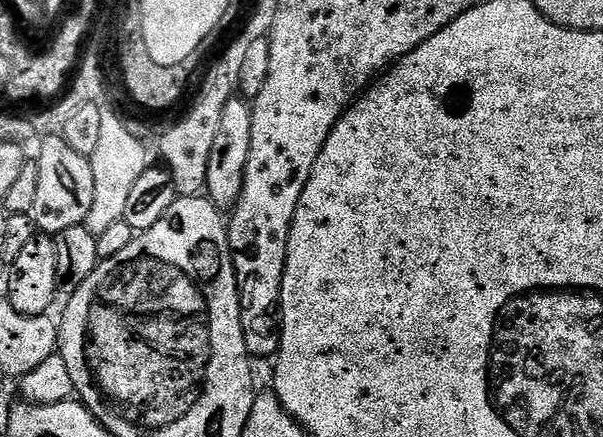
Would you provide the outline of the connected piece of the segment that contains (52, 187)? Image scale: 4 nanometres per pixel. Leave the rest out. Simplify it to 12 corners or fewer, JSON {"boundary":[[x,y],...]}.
{"boundary":[[64,134],[35,156],[38,232],[84,224],[95,202],[89,156]]}

